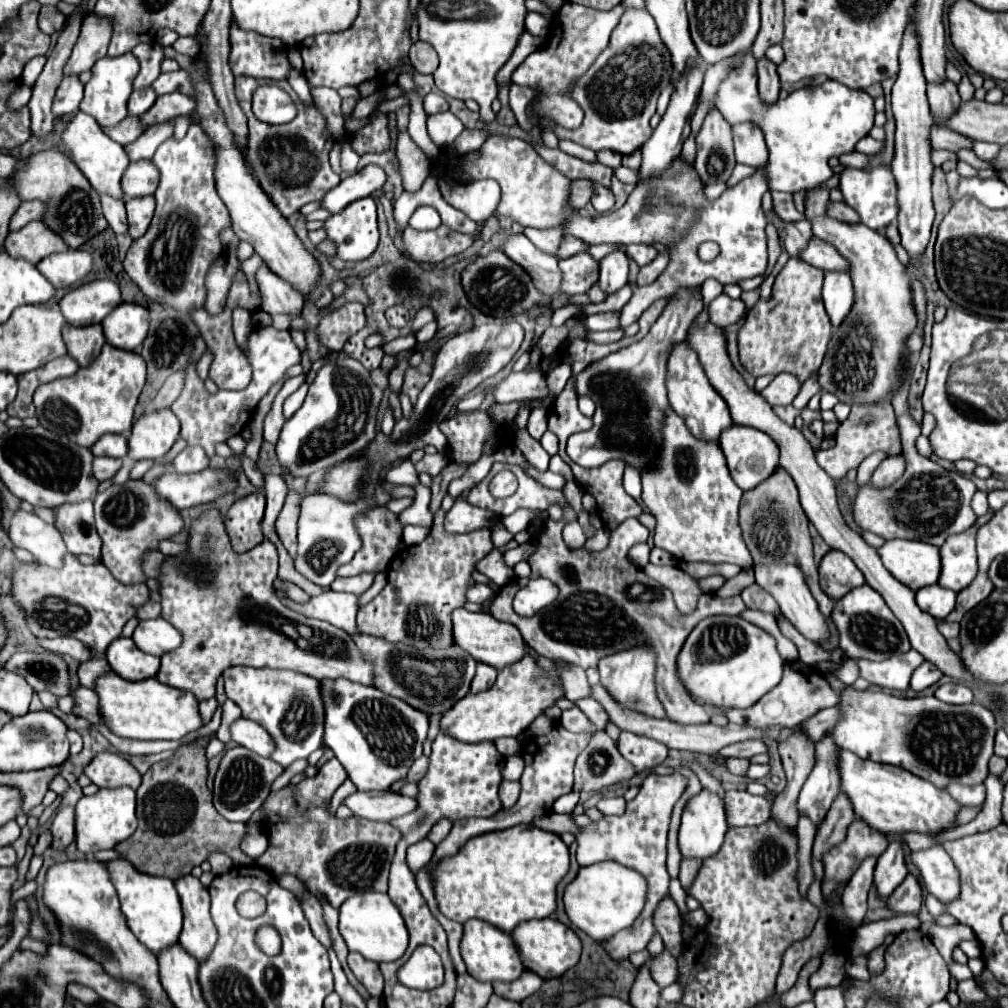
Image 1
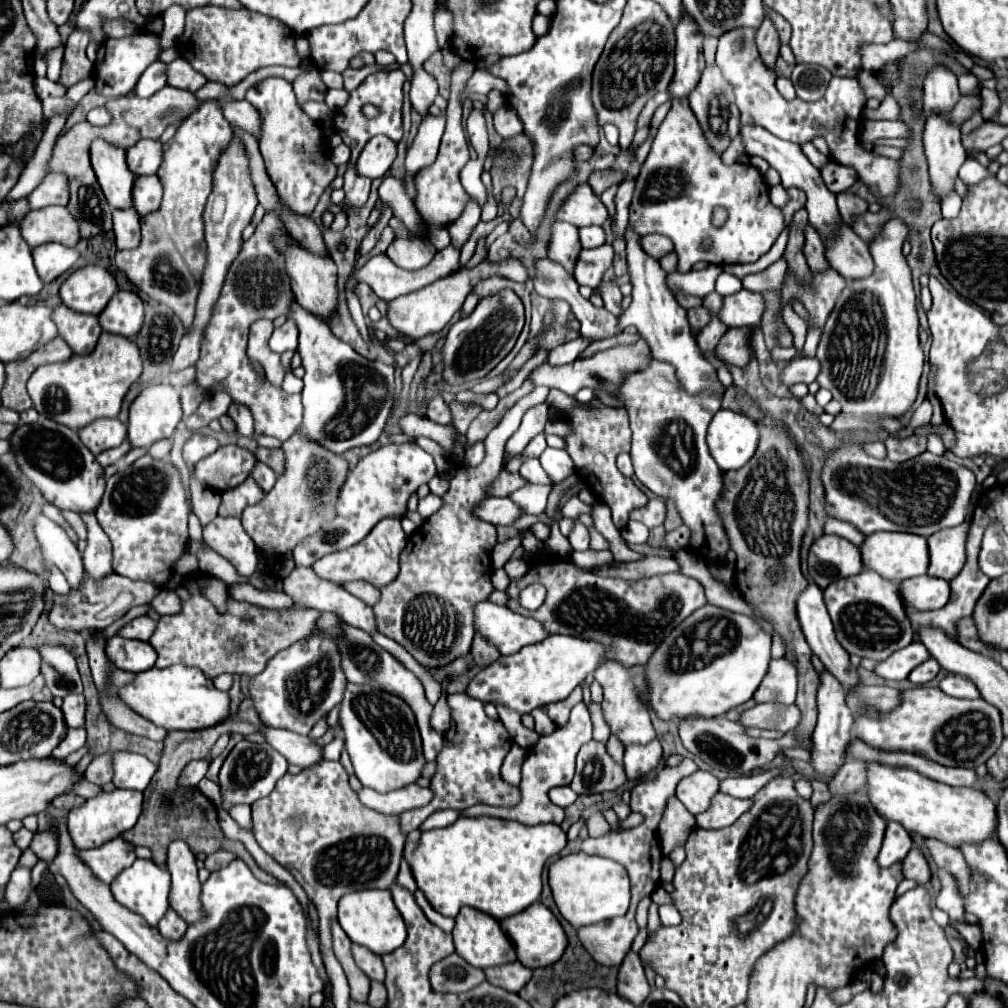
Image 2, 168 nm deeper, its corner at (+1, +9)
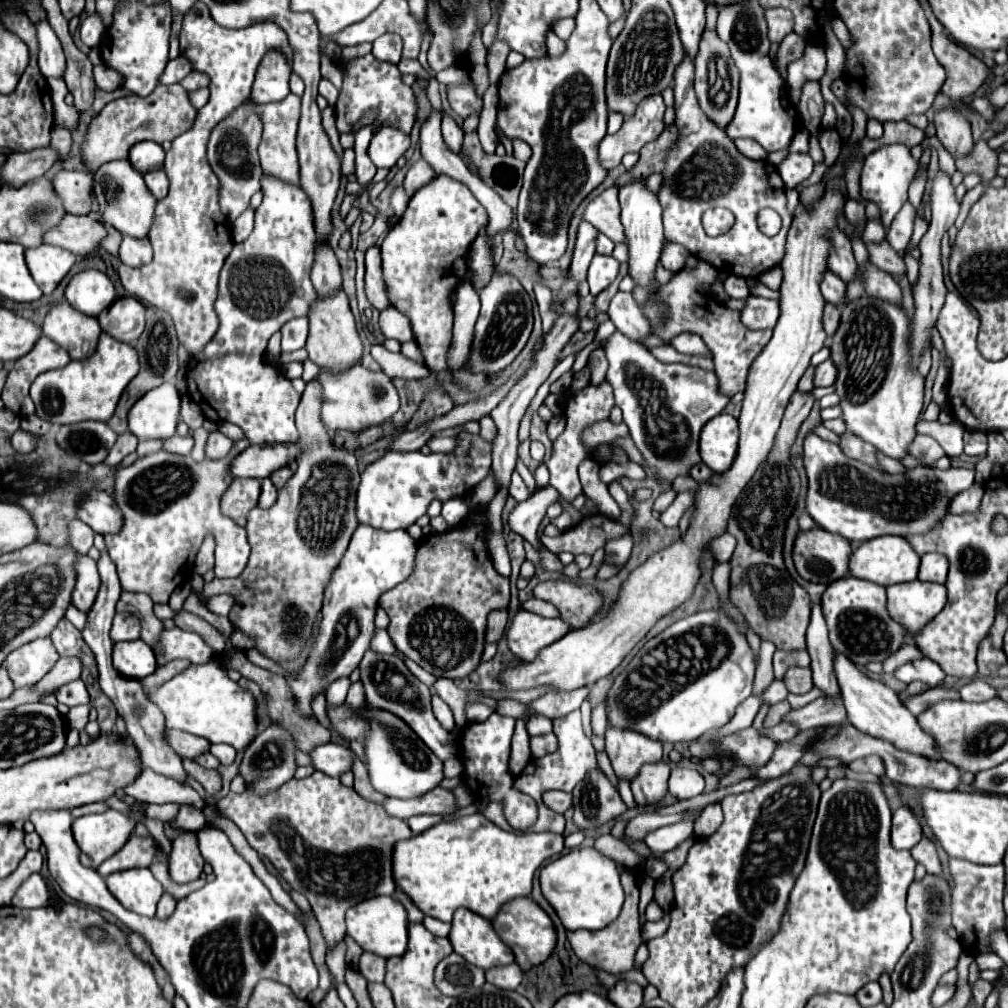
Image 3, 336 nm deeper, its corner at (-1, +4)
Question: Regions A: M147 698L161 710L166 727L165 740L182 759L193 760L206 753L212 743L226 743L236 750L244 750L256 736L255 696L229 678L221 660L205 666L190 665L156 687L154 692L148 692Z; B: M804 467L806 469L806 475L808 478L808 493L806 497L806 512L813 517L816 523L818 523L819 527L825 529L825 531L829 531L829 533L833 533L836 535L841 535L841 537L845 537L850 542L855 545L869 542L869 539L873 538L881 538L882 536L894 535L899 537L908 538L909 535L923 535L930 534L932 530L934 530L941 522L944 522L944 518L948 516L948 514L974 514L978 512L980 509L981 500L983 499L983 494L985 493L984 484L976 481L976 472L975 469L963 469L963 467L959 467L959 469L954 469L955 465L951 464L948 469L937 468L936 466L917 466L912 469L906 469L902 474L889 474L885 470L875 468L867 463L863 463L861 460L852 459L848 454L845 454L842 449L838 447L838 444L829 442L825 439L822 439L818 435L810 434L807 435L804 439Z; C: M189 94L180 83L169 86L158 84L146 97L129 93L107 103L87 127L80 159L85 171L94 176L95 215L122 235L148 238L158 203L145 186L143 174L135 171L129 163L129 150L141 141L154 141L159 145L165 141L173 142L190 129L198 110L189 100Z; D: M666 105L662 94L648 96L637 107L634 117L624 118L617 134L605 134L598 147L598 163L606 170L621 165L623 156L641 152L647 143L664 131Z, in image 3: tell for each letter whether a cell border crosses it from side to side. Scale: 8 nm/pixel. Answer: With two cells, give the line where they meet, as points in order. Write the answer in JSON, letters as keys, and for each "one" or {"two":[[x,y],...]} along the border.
{"A":{"two":[[166,729],[175,728],[197,734],[206,739],[209,744]]},"B":{"two":[[975,480],[951,502],[949,506],[950,513]]},"C":{"two":[[127,158],[108,160],[94,175]]},"D":"one"}

